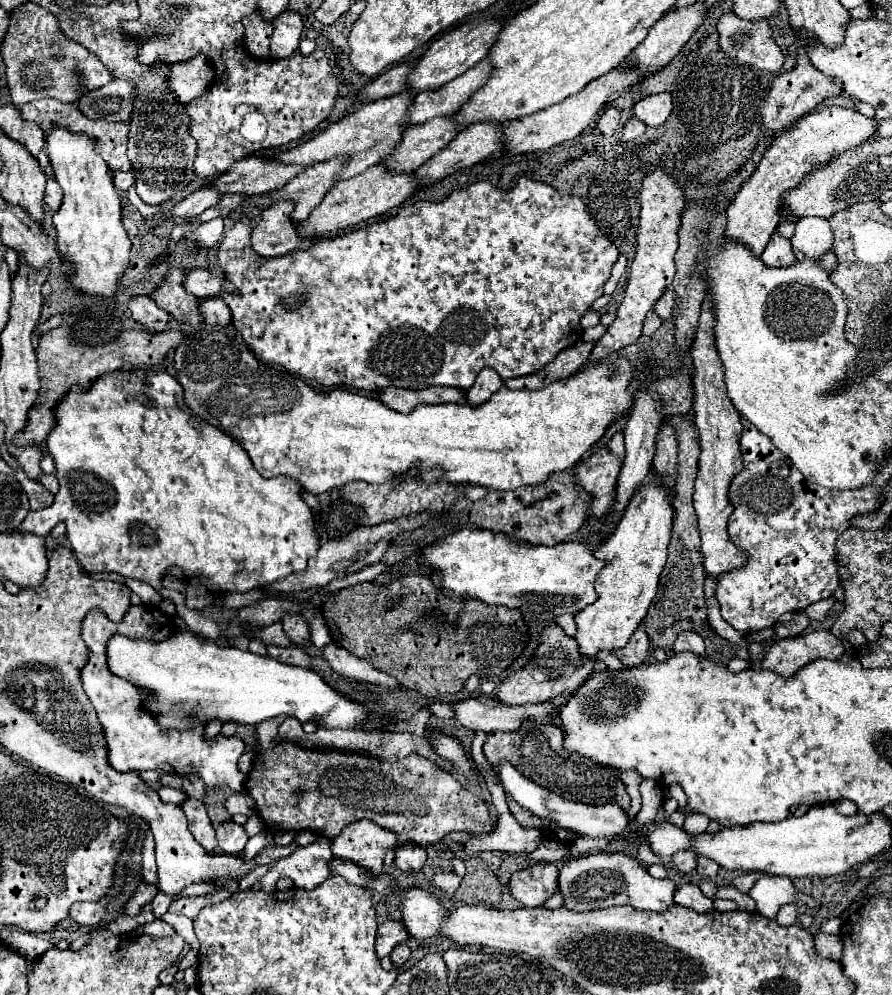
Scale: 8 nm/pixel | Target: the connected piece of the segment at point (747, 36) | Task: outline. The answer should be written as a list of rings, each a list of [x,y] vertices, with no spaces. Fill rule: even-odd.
[[[728,12],[718,20],[718,32],[724,56],[732,56],[736,64],[752,64],[752,68],[764,68],[764,72],[768,74],[784,72],[784,56],[776,46],[776,42],[772,40],[772,30],[768,26],[768,20],[742,20],[734,12]]]

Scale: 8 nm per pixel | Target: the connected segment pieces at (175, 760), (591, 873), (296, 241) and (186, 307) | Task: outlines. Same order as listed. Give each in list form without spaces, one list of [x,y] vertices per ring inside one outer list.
[[[130,606],[122,622],[110,622],[104,612],[94,610],[88,612],[82,624],[82,638],[86,640],[90,648],[90,660],[82,668],[82,684],[84,692],[88,694],[92,706],[96,708],[96,714],[104,726],[106,742],[108,742],[108,760],[112,768],[118,772],[130,772],[130,770],[154,770],[160,768],[164,772],[172,772],[178,776],[184,774],[200,774],[204,784],[214,786],[228,786],[234,792],[240,792],[244,788],[246,776],[238,770],[238,758],[244,754],[244,742],[236,738],[224,738],[216,736],[214,740],[204,740],[204,726],[196,726],[190,732],[178,732],[178,730],[162,730],[154,716],[142,708],[144,692],[140,692],[130,682],[114,676],[106,666],[106,642],[108,636],[122,634],[128,638],[148,638],[148,640],[164,640],[172,634],[174,624],[168,616],[158,612],[156,608],[148,606]]]
[[[596,852],[576,860],[564,862],[560,870],[560,892],[564,894],[564,906],[574,912],[584,910],[598,910],[628,904],[638,910],[666,910],[674,904],[676,886],[670,878],[656,880],[652,878],[636,858],[622,854],[622,852]]]
[[[280,200],[278,204],[266,208],[260,218],[256,220],[256,226],[252,230],[252,250],[258,256],[264,258],[276,258],[290,254],[292,250],[298,250],[300,244],[312,244],[308,238],[300,238],[296,232],[296,222],[288,218],[288,214],[294,210],[294,206],[286,200]]]
[[[172,268],[162,282],[162,286],[152,294],[156,304],[164,308],[172,318],[180,322],[188,322],[194,328],[204,324],[204,316],[198,310],[198,298],[184,290],[184,272],[180,268]]]

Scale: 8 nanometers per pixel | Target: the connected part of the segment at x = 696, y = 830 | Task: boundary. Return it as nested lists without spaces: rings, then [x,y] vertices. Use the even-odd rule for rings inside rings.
[[[688,814],[686,822],[684,822],[684,829],[689,834],[700,834],[707,830],[710,820],[702,814]]]

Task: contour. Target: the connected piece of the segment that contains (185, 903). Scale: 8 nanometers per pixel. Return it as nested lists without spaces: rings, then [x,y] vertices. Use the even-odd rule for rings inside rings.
[[[218,890],[216,894],[212,896],[192,896],[192,898],[178,898],[172,902],[170,906],[170,912],[176,912],[176,914],[184,914],[188,916],[190,920],[194,920],[198,916],[198,912],[204,908],[204,906],[210,906],[214,902],[222,902],[224,898],[228,898],[230,892],[226,890]]]

